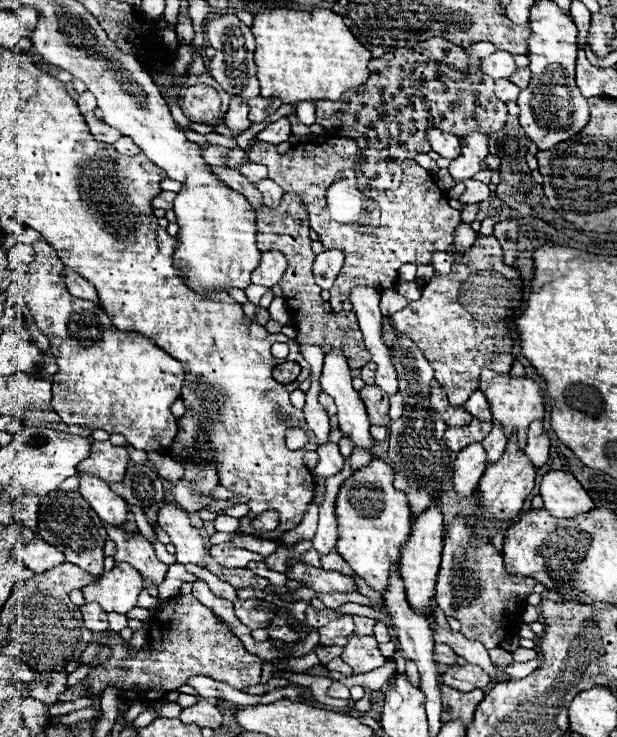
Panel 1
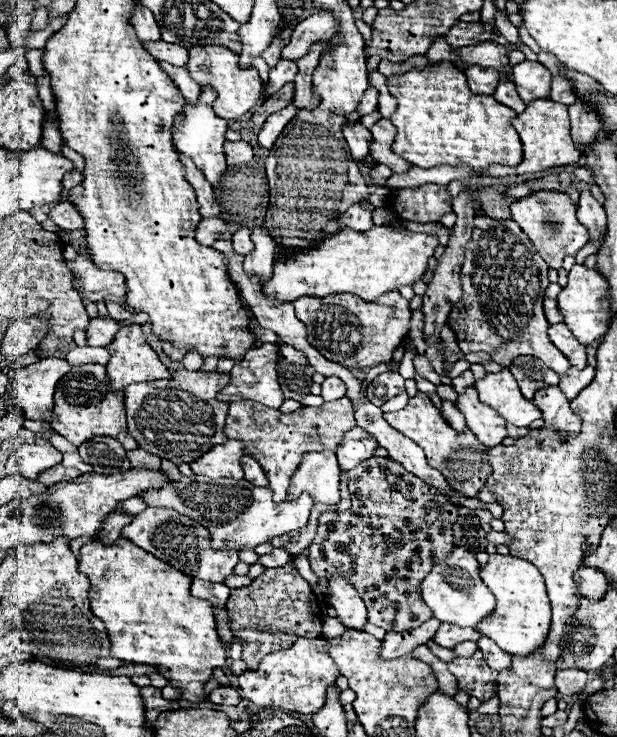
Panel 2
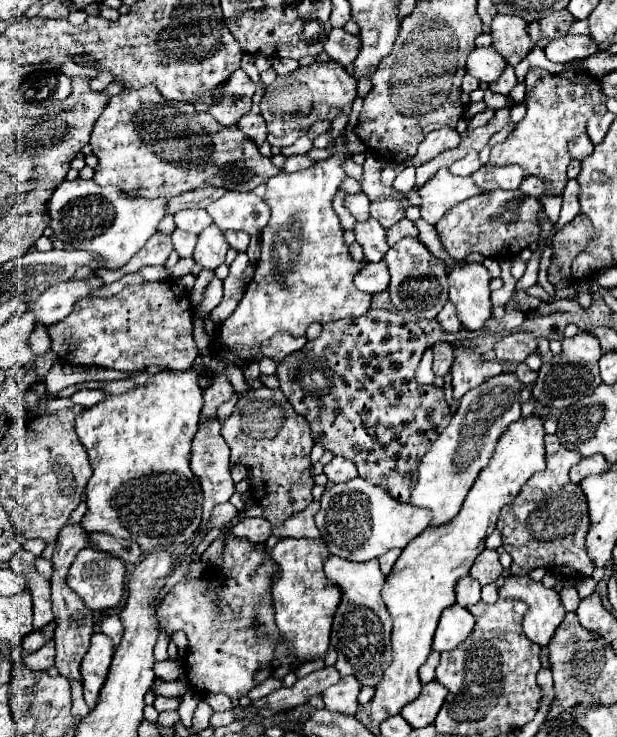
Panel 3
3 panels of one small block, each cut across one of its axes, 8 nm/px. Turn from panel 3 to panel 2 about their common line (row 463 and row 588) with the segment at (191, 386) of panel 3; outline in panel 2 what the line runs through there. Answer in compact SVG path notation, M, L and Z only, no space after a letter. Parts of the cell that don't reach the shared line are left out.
M98 538L86 542L80 550L78 570L90 580L90 606L94 616L98 616L112 640L112 656L156 666L158 672L170 680L170 686L182 688L182 698L178 700L180 708L190 708L192 704L204 702L204 684L212 680L214 668L226 666L226 648L216 632L216 620L212 616L212 606L206 600L190 596L192 578L176 572L170 564L156 560L156 556L144 552L136 544L130 544L128 538L118 538L114 544L100 544Z

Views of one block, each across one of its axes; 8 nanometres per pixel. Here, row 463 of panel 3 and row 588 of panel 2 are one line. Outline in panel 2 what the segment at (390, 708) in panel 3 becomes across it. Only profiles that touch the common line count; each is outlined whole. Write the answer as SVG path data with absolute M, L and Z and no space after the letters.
M490 554L488 564L480 566L480 576L496 596L496 612L480 624L478 632L492 638L504 652L512 656L528 656L540 650L550 630L550 600L544 588L544 578L534 564L522 558Z

